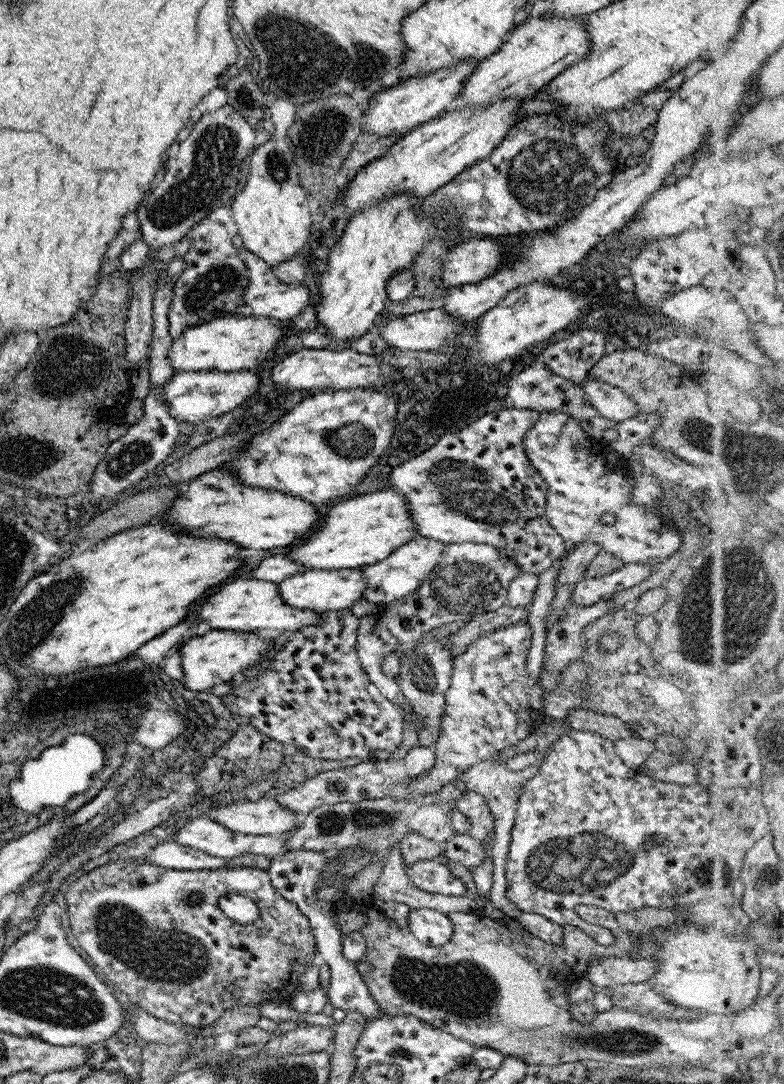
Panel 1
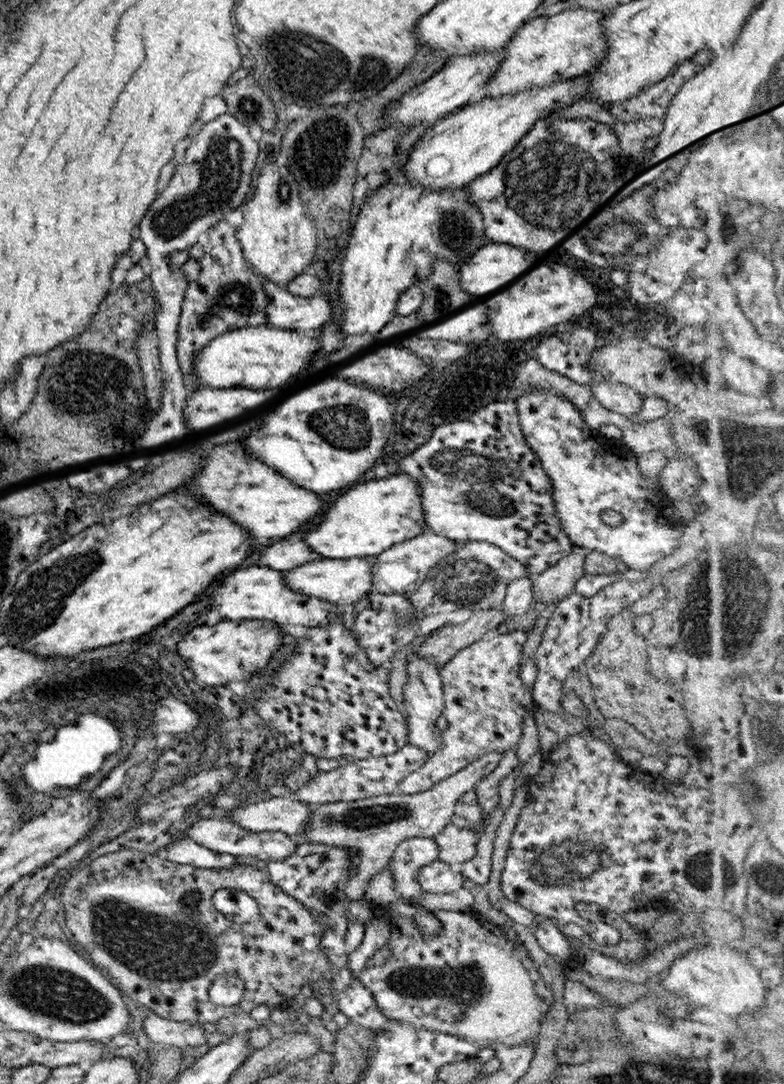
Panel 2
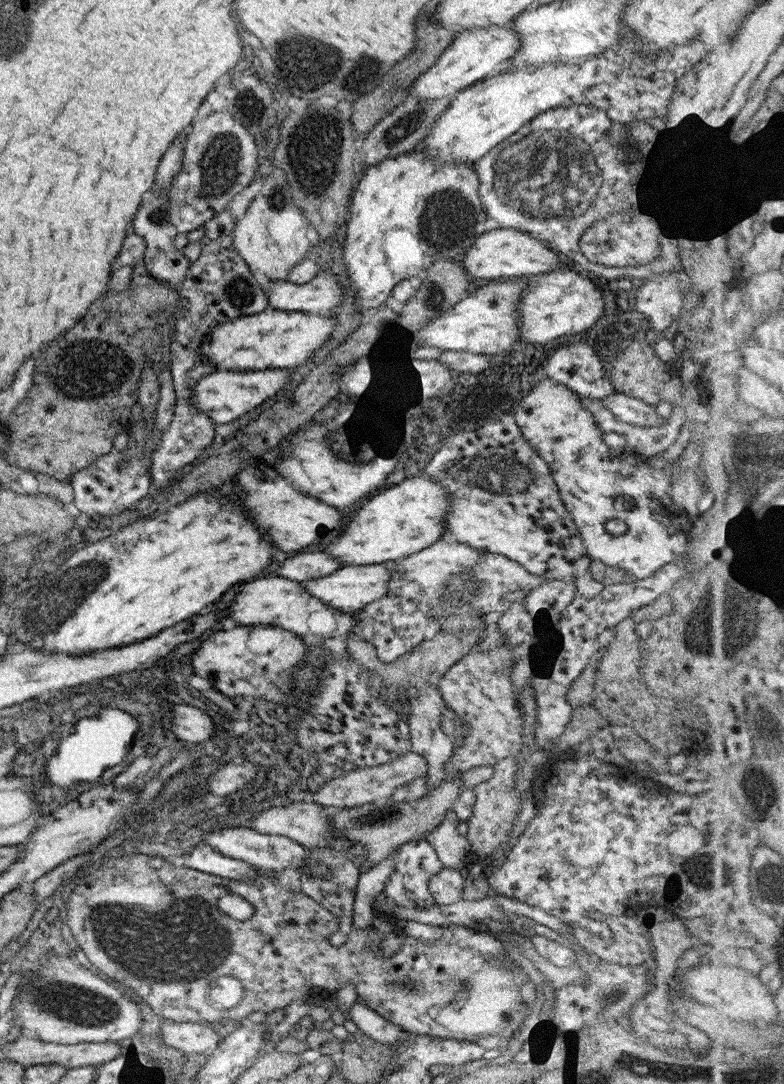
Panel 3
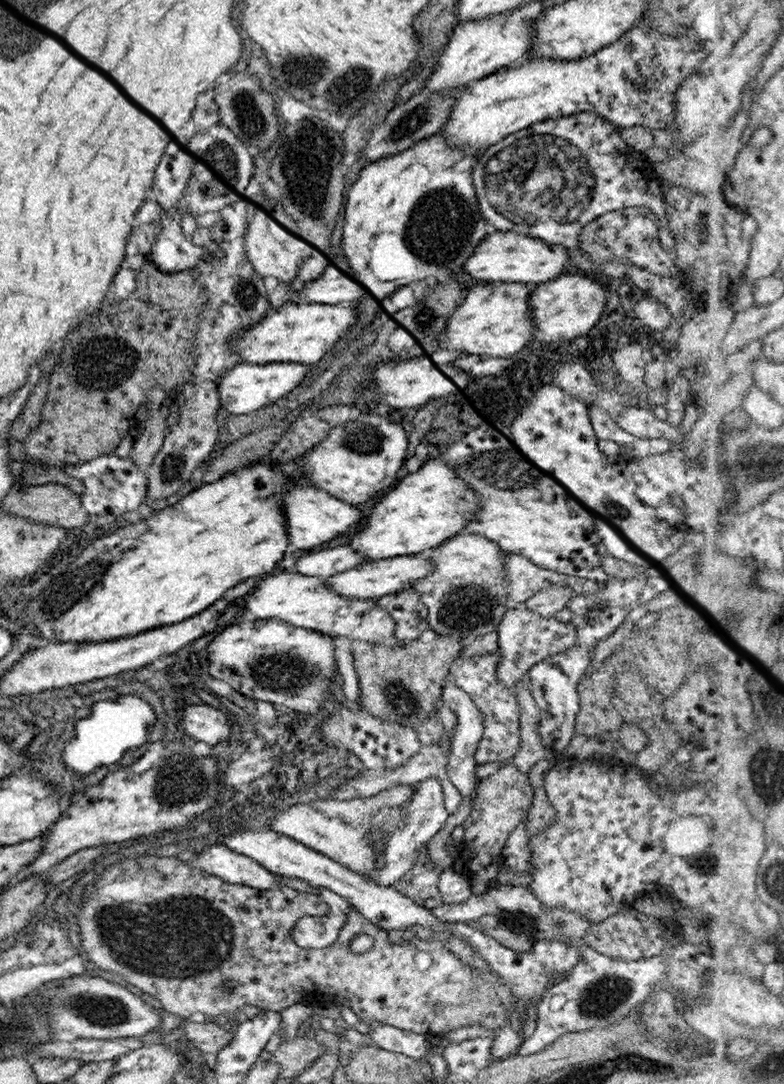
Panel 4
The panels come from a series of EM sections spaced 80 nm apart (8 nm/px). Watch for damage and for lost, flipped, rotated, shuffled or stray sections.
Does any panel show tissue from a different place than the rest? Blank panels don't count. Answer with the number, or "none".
none

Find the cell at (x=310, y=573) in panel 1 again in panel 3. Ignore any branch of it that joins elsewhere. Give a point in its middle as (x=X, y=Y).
(x=349, y=589)

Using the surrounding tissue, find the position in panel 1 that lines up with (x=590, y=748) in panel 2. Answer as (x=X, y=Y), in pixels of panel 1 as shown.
(x=591, y=751)

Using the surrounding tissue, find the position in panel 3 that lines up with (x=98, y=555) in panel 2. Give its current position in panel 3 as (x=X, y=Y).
(x=104, y=566)

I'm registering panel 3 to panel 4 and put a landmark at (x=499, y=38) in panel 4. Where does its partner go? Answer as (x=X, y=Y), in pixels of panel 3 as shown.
(x=504, y=32)

